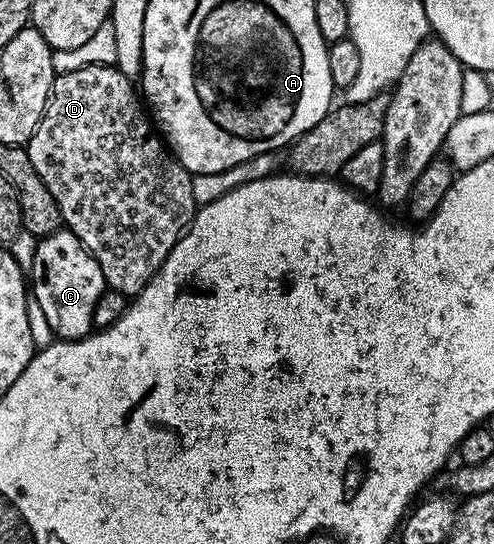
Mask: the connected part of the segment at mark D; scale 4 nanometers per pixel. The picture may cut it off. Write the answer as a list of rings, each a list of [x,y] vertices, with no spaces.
[[[114,65],[86,66],[73,72],[56,74],[51,85],[43,119],[40,120],[39,127],[33,132],[31,139],[25,143],[25,149],[29,160],[33,160],[33,168],[37,168],[37,176],[41,176],[41,180],[45,180],[45,188],[49,188],[49,192],[53,192],[53,200],[57,200],[57,208],[61,208],[63,226],[72,230],[83,241],[83,247],[97,260],[103,273],[104,283],[110,289],[126,296],[140,294],[145,288],[145,284],[149,284],[149,280],[161,268],[161,264],[165,264],[165,260],[171,249],[177,244],[180,234],[190,226],[197,207],[193,200],[192,175],[188,174],[179,159],[165,145],[164,139],[157,133],[156,127],[141,101],[141,94],[136,83],[132,79],[126,78]]]

